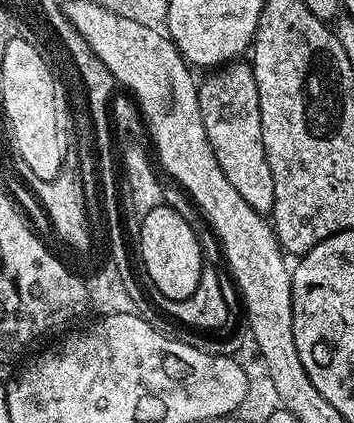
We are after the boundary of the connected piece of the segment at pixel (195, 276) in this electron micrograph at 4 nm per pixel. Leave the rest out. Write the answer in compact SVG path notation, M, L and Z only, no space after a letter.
M161 205L142 215L140 223L140 259L148 279L163 294L163 298L188 298L199 287L206 266L198 237L183 219L179 210Z

